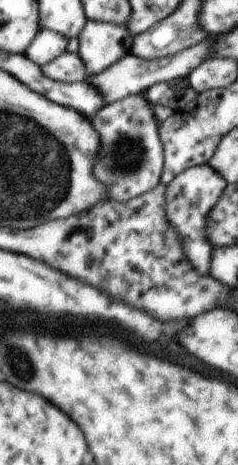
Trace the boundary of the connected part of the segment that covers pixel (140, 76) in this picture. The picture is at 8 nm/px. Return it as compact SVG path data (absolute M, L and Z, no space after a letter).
M209 35L206 38L206 42L198 42L196 46L190 46L189 49L182 50L181 53L172 54L172 56L166 58L146 61L127 53L116 64L110 65L108 69L102 70L101 73L87 76L85 78L86 84L91 84L102 94L104 105L130 95L143 94L150 86L157 85L159 82L173 81L175 78L186 78L191 70L194 70L196 66L205 60L205 57L212 50L216 38L217 35Z

